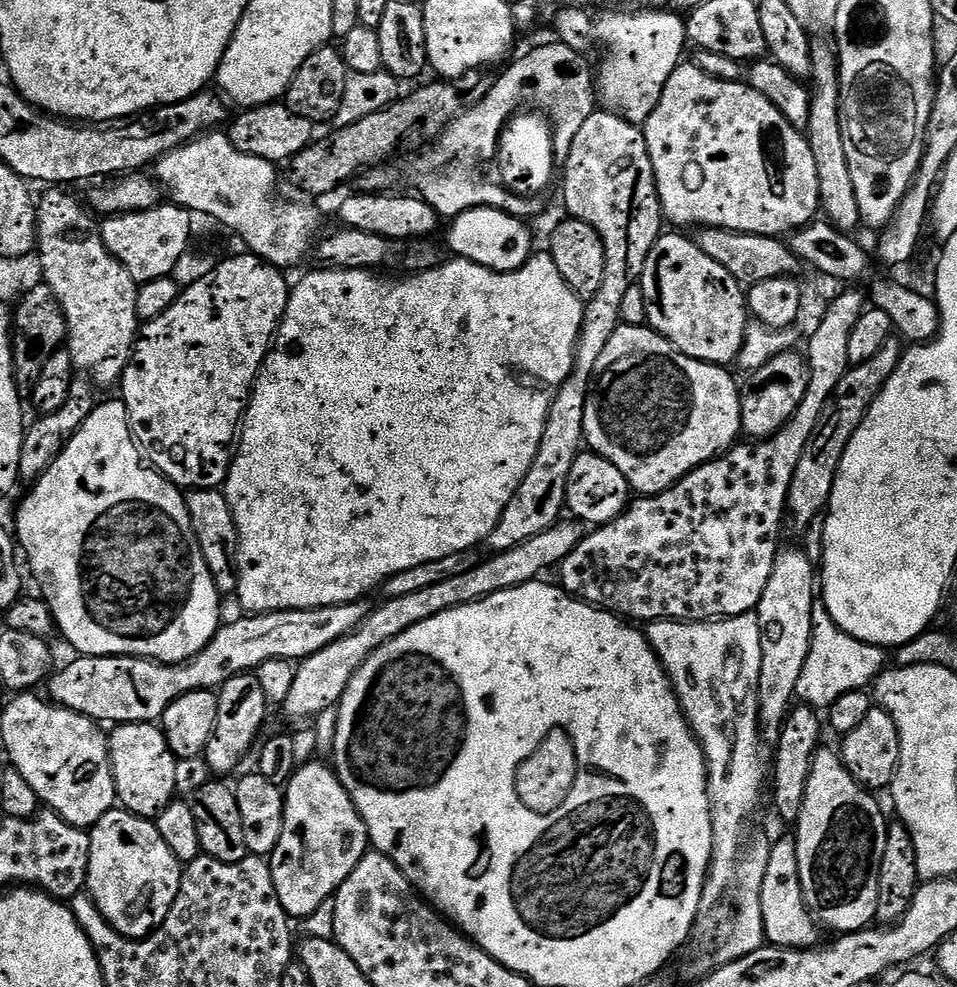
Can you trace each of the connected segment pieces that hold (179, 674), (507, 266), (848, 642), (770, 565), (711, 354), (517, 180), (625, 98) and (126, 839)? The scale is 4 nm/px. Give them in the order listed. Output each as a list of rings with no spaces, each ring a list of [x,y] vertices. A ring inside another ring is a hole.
[[[371,599],[352,600],[349,604],[322,606],[310,610],[282,610],[281,612],[258,612],[241,615],[241,620],[233,624],[225,623],[214,634],[214,638],[194,658],[184,660],[180,664],[159,664],[156,660],[145,660],[142,656],[81,656],[77,655],[64,669],[53,671],[47,681],[47,695],[51,703],[69,708],[97,722],[109,720],[109,725],[117,724],[151,724],[163,717],[166,706],[174,702],[174,698],[182,698],[182,694],[190,694],[199,688],[219,690],[231,676],[248,674],[262,662],[270,662],[274,658],[299,662],[318,654],[318,650],[326,650],[330,642],[338,642],[338,638],[346,638],[346,634],[354,634],[362,622],[372,613],[374,604]]]
[[[471,208],[451,221],[446,244],[461,260],[469,260],[478,266],[486,266],[495,272],[518,270],[534,255],[532,232],[519,216],[511,216],[500,208]]]
[[[818,598],[812,608],[811,648],[798,678],[797,699],[817,710],[826,710],[842,694],[867,689],[887,667],[886,656],[887,651],[879,645],[864,644],[841,631],[829,618],[823,599]]]
[[[844,290],[841,296],[836,296],[828,304],[828,309],[824,312],[824,317],[820,320],[820,325],[812,332],[812,337],[808,340],[806,347],[806,359],[808,361],[808,389],[806,398],[802,398],[802,406],[786,422],[782,430],[778,430],[769,440],[757,440],[755,442],[737,442],[728,449],[727,452],[720,453],[714,460],[707,460],[702,466],[698,466],[693,472],[687,472],[673,488],[667,488],[664,492],[659,492],[657,496],[640,496],[633,499],[625,508],[621,516],[608,524],[601,524],[595,530],[583,537],[578,547],[569,554],[558,566],[560,572],[559,583],[565,592],[576,599],[584,601],[586,604],[594,604],[597,608],[602,608],[606,612],[614,612],[621,618],[627,618],[632,622],[644,620],[651,622],[654,620],[679,620],[681,622],[711,622],[717,618],[727,618],[729,616],[741,616],[747,612],[755,612],[762,598],[762,590],[766,590],[766,582],[770,582],[770,574],[776,565],[776,554],[781,551],[780,544],[780,523],[786,520],[786,505],[788,503],[788,491],[790,482],[794,478],[794,470],[798,470],[798,462],[802,458],[802,450],[806,450],[806,442],[810,442],[814,426],[818,426],[818,418],[822,418],[824,407],[836,393],[836,388],[842,382],[842,378],[848,373],[850,367],[850,334],[854,331],[854,326],[858,322],[861,312],[866,308],[866,296],[856,290]]]
[[[662,234],[656,239],[654,246],[650,250],[650,254],[646,258],[646,266],[642,270],[642,274],[638,281],[642,294],[646,298],[646,314],[648,315],[647,327],[654,329],[656,332],[660,333],[661,336],[665,336],[675,348],[682,350],[682,354],[686,354],[695,360],[700,360],[703,364],[718,364],[721,366],[731,365],[731,360],[733,363],[744,348],[744,335],[747,334],[750,323],[750,313],[748,310],[745,289],[729,272],[722,270],[722,266],[718,266],[718,262],[714,262],[714,258],[706,258],[706,254],[702,254],[702,250],[697,246],[695,239],[688,237],[687,240],[687,238],[684,237],[687,235],[676,235],[680,236]]]
[[[520,112],[509,120],[497,144],[496,162],[500,166],[501,183],[517,196],[540,196],[554,176],[555,140],[552,127],[538,112]]]
[[[608,10],[595,17],[594,36],[599,43],[600,40],[604,43],[608,51],[600,72],[598,68],[598,96],[604,99],[603,107],[617,116],[623,116],[632,124],[643,126],[654,106],[658,106],[658,98],[662,98],[662,90],[666,82],[670,82],[670,74],[674,74],[674,70],[682,63],[680,55],[688,40],[685,17],[671,10]]]
[[[117,806],[107,812],[97,824],[92,825],[86,891],[115,932],[120,932],[130,940],[142,940],[145,936],[151,936],[160,927],[166,914],[170,914],[170,906],[174,906],[181,875],[180,861],[170,850],[170,846],[162,842],[162,834],[158,834],[151,819],[125,812]]]

